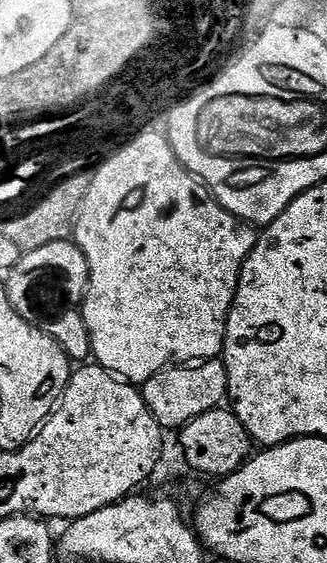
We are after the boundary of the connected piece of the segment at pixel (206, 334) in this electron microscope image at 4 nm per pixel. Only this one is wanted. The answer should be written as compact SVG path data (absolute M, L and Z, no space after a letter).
M145 130L138 136L133 136L123 148L112 153L97 167L96 173L88 187L80 217L76 219L74 239L76 245L86 254L88 263L88 291L84 294L82 311L86 318L86 330L90 330L92 356L95 363L105 368L113 376L127 380L133 386L143 386L154 374L169 366L188 366L193 362L215 360L223 353L224 339L228 315L236 297L236 287L240 285L240 271L246 258L252 253L258 235L253 225L231 216L225 208L216 201L208 190L208 185L189 172L182 161L176 157L172 147L168 145L167 135L160 136L153 130Z

